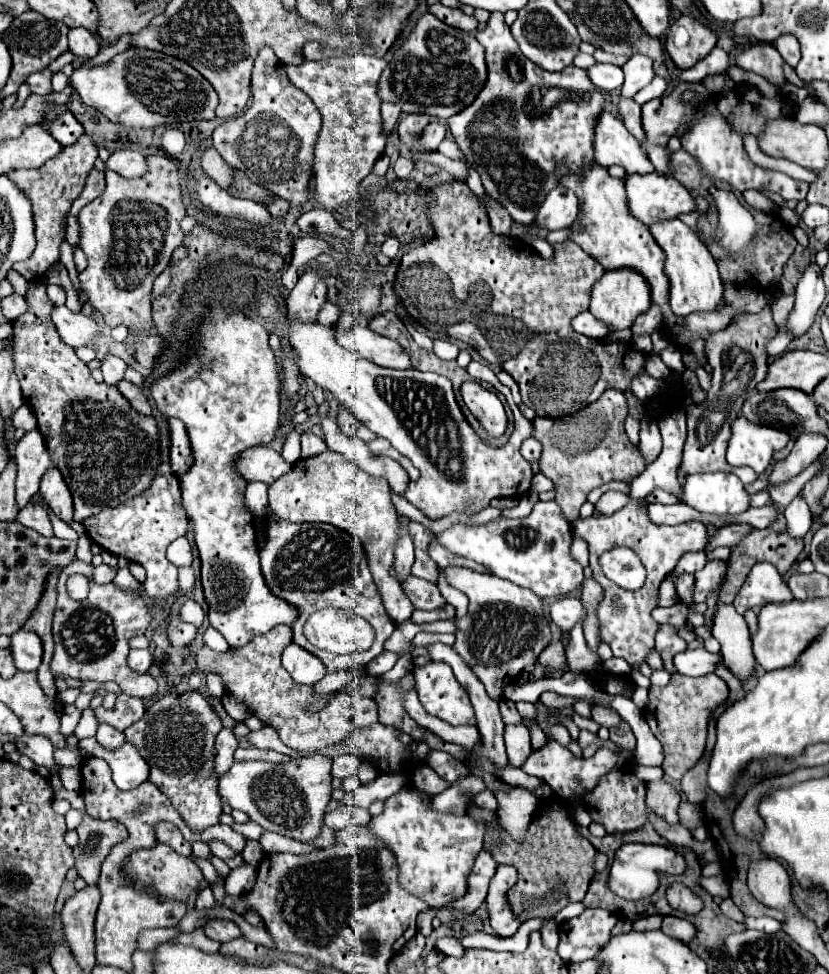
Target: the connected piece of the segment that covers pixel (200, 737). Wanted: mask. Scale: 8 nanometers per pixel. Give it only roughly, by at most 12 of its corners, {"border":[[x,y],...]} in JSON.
{"border":[[199,692],[165,694],[125,730],[185,824],[223,814],[223,726]]}

